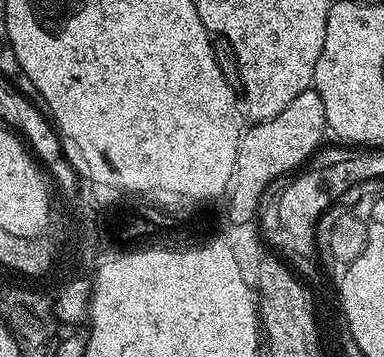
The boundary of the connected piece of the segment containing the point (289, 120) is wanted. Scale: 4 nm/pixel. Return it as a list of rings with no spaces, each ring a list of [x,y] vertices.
[[[304,90],[302,94],[295,96],[295,100],[291,100],[291,104],[287,104],[287,108],[283,108],[283,112],[279,112],[279,116],[271,116],[266,122],[258,122],[250,127],[250,130],[248,127],[242,133],[239,140],[239,152],[233,169],[235,181],[228,191],[233,202],[227,207],[227,218],[238,224],[253,222],[258,217],[255,207],[263,202],[265,189],[276,178],[284,179],[298,168],[304,167],[304,162],[316,152],[321,137],[327,134],[323,100],[319,100],[317,90]]]

